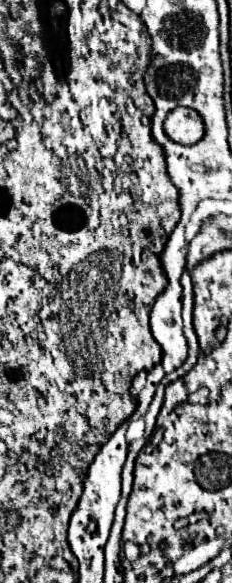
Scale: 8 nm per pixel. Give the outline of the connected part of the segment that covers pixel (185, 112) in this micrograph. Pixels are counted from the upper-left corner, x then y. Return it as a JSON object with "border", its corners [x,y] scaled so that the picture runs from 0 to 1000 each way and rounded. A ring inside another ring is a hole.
{"border":[[[763,184],[711,204],[711,228],[754,245],[841,249],[884,232],[884,211],[849,190],[815,184]]]}

